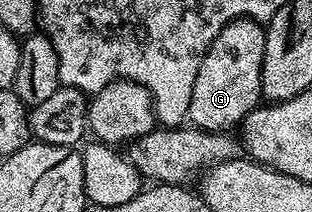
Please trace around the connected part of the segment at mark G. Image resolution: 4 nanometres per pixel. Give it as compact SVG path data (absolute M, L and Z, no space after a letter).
M232 20L211 42L191 90L188 123L204 132L224 132L236 129L245 115L262 103L261 67L265 49L265 28L256 20Z

